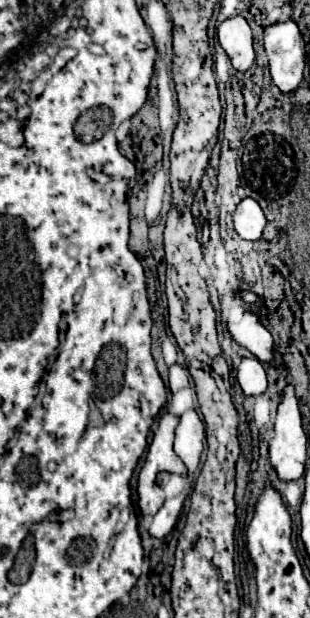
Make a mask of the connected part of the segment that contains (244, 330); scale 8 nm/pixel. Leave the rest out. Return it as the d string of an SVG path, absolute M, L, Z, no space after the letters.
M244 313L244 317L238 323L228 323L228 331L232 333L234 341L240 347L246 347L250 353L254 353L262 363L270 363L278 355L278 347L270 335L270 331L262 325L260 317L256 313Z

